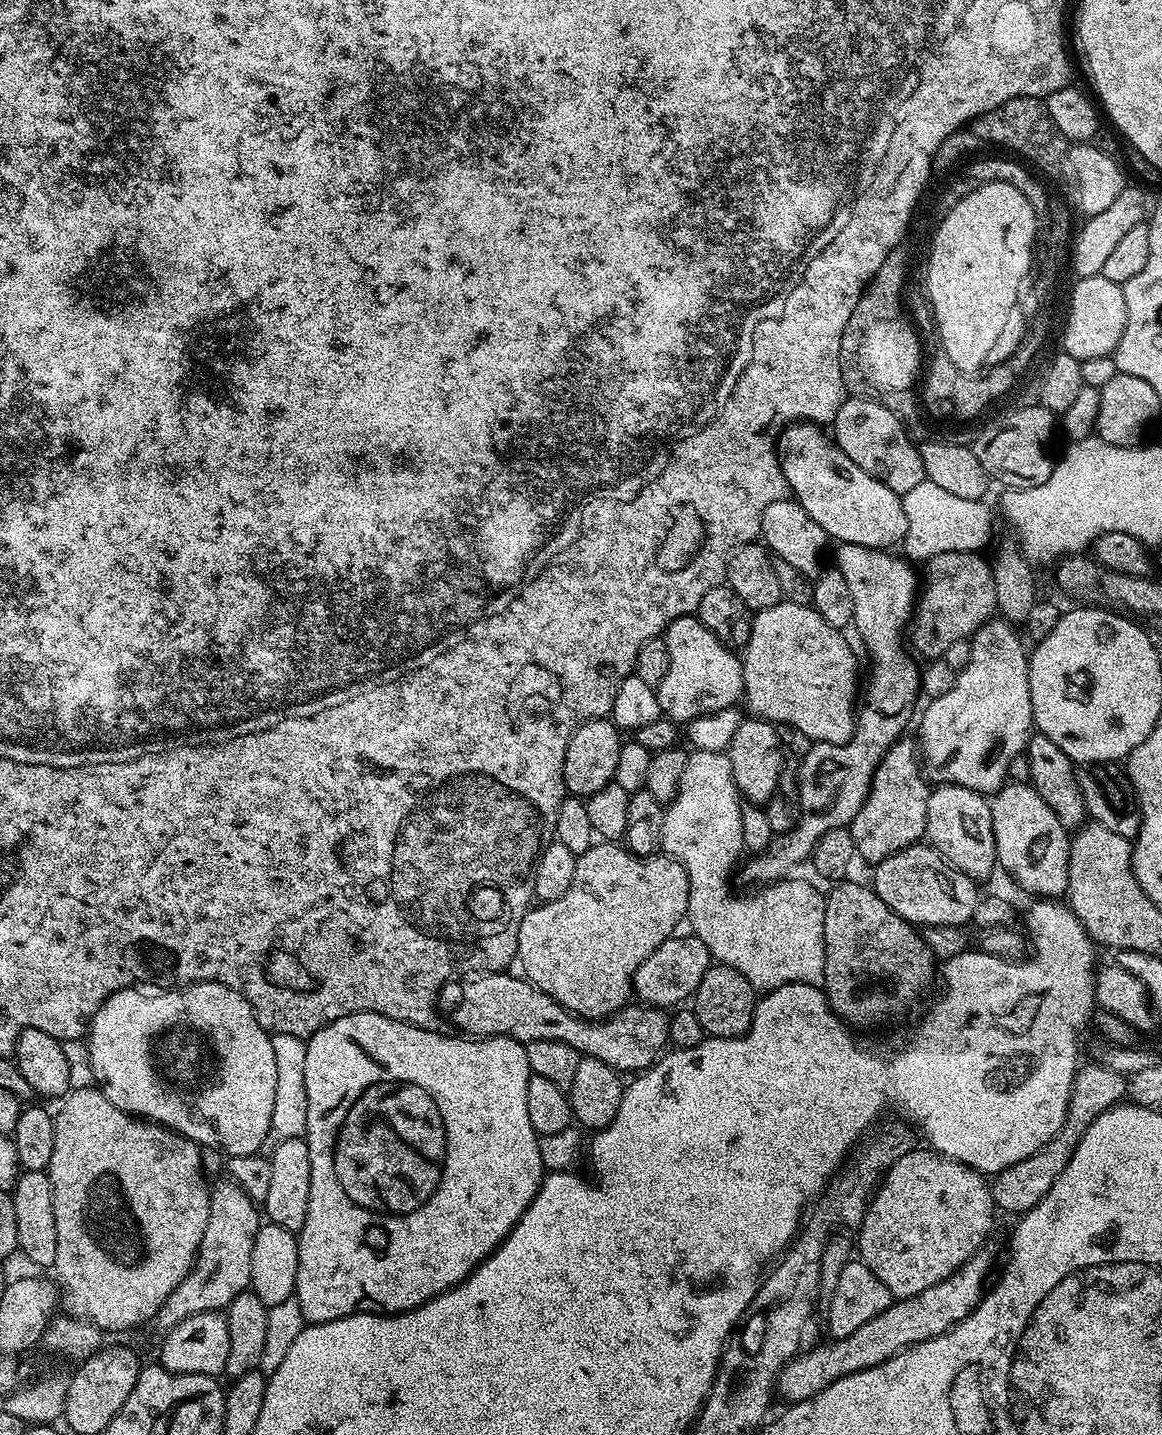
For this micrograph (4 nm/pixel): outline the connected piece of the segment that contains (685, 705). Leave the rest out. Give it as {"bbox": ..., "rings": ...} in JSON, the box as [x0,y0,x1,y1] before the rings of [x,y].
{"bbox":[656,615,744,726],"rings":[[[695,615],[675,620],[665,630],[662,639],[668,651],[668,669],[656,693],[661,713],[667,719],[684,726],[700,716],[731,708],[741,699],[744,691],[741,657],[733,649],[727,648],[710,630],[706,630]]]}

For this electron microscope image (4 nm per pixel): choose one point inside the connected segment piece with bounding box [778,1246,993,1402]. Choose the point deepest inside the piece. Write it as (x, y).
(911, 1319)

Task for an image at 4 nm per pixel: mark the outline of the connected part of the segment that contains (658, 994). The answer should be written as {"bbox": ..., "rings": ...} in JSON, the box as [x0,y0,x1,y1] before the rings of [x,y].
{"bbox":[632,935,714,1010],"rings":[[[680,935],[669,936],[666,942],[662,942],[662,946],[658,946],[658,950],[654,950],[654,954],[650,954],[650,958],[646,958],[646,962],[638,966],[632,979],[632,991],[637,1001],[672,1010],[696,995],[696,987],[698,982],[702,982],[702,974],[706,974],[714,961],[708,953],[708,947],[697,936]]]}

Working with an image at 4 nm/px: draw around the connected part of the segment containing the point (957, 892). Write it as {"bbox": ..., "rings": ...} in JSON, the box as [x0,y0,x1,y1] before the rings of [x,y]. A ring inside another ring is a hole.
{"bbox":[870,842,982,929],"rings":[[[921,842],[911,844],[875,865],[876,872],[870,879],[870,887],[908,924],[921,929],[937,928],[938,926],[954,926],[959,928],[967,925],[975,917],[976,903],[982,899],[976,893],[977,881],[962,874],[954,866],[950,866],[931,844]]]}

